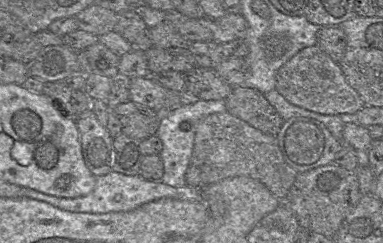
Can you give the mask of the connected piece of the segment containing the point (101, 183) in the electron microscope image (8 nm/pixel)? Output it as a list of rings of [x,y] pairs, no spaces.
[[[115,171],[96,177],[94,189],[87,195],[77,198],[61,198],[47,195],[31,188],[22,187],[22,197],[46,202],[61,210],[82,213],[125,212],[161,198],[177,198],[186,196],[185,190],[169,186],[162,181],[149,181],[140,175],[128,176]]]

